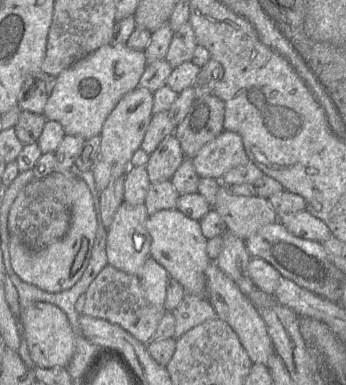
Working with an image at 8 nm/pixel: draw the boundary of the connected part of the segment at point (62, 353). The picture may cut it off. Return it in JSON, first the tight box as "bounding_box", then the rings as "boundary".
{"bounding_box":[18,302,76,368],"boundary":[[[36,302],[24,312],[20,308],[18,321],[21,326],[21,339],[26,339],[35,365],[42,368],[67,367],[74,354],[76,334],[62,309],[52,303]]]}

